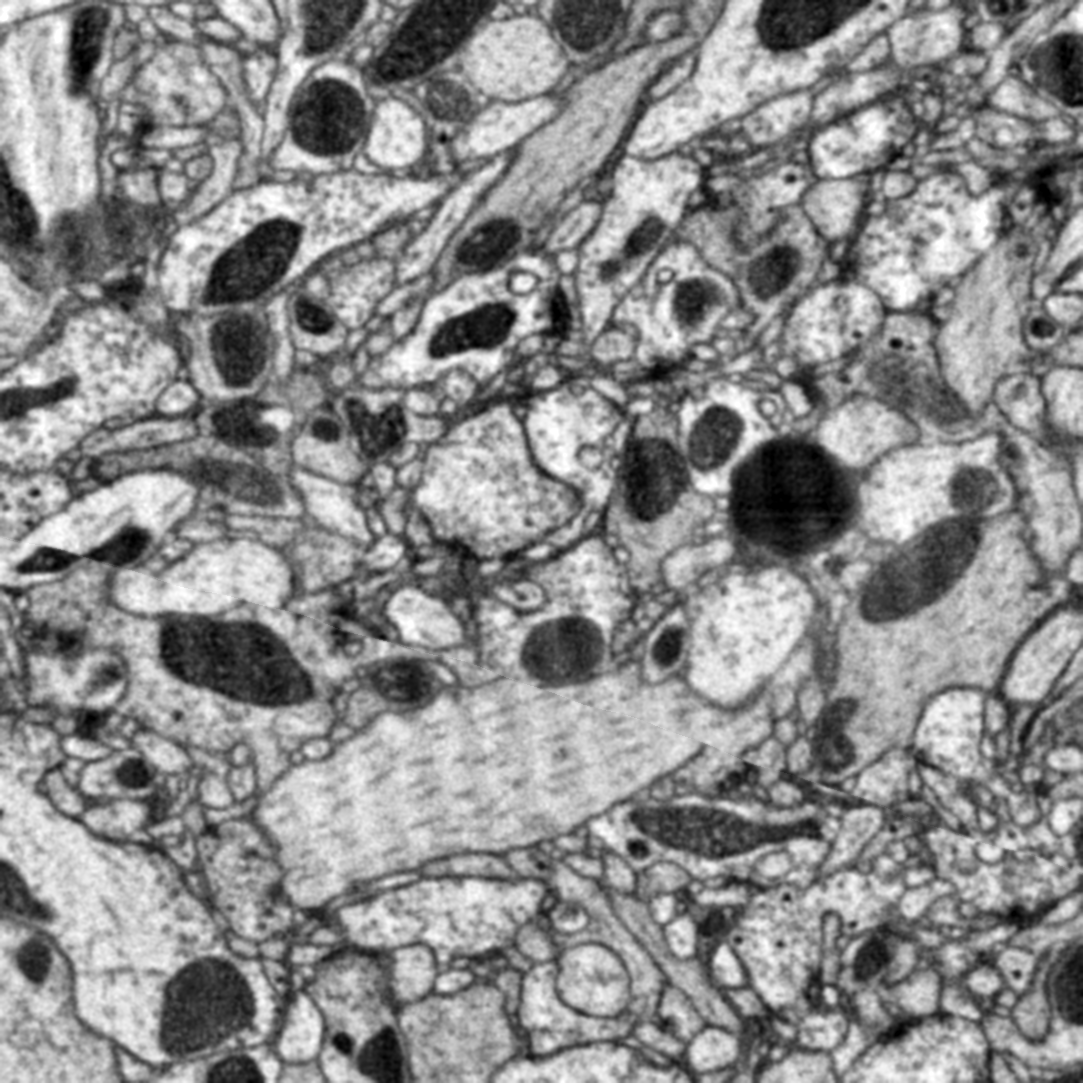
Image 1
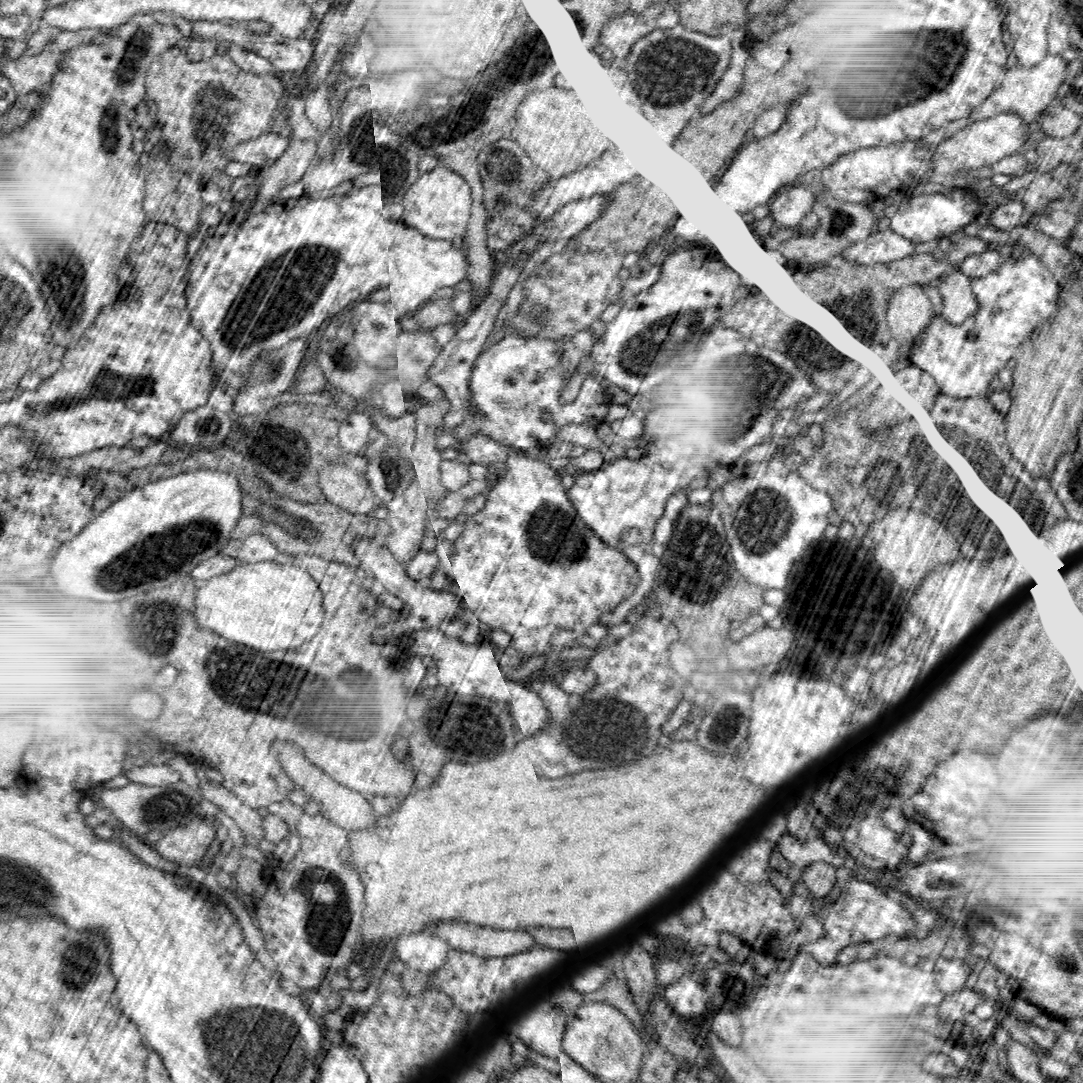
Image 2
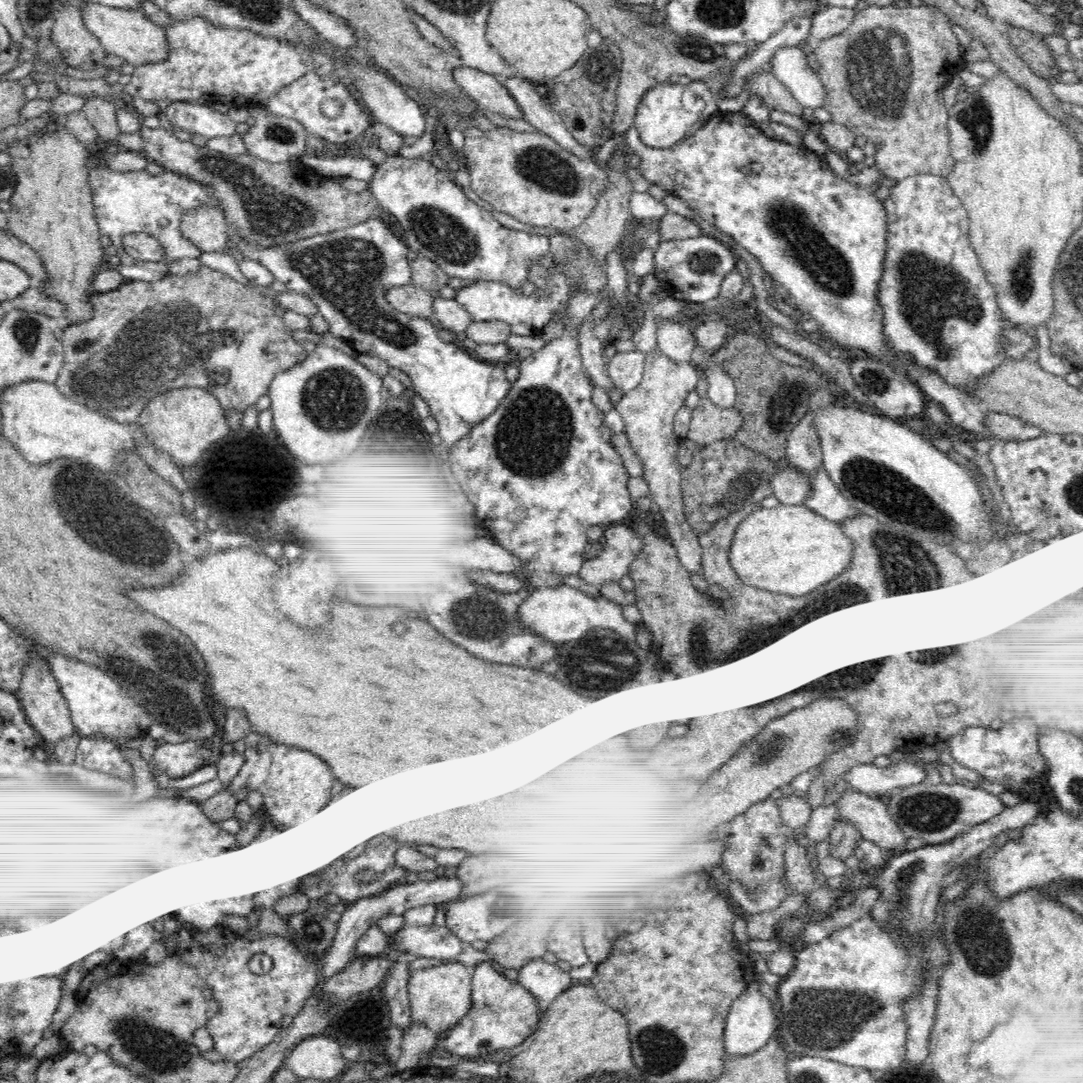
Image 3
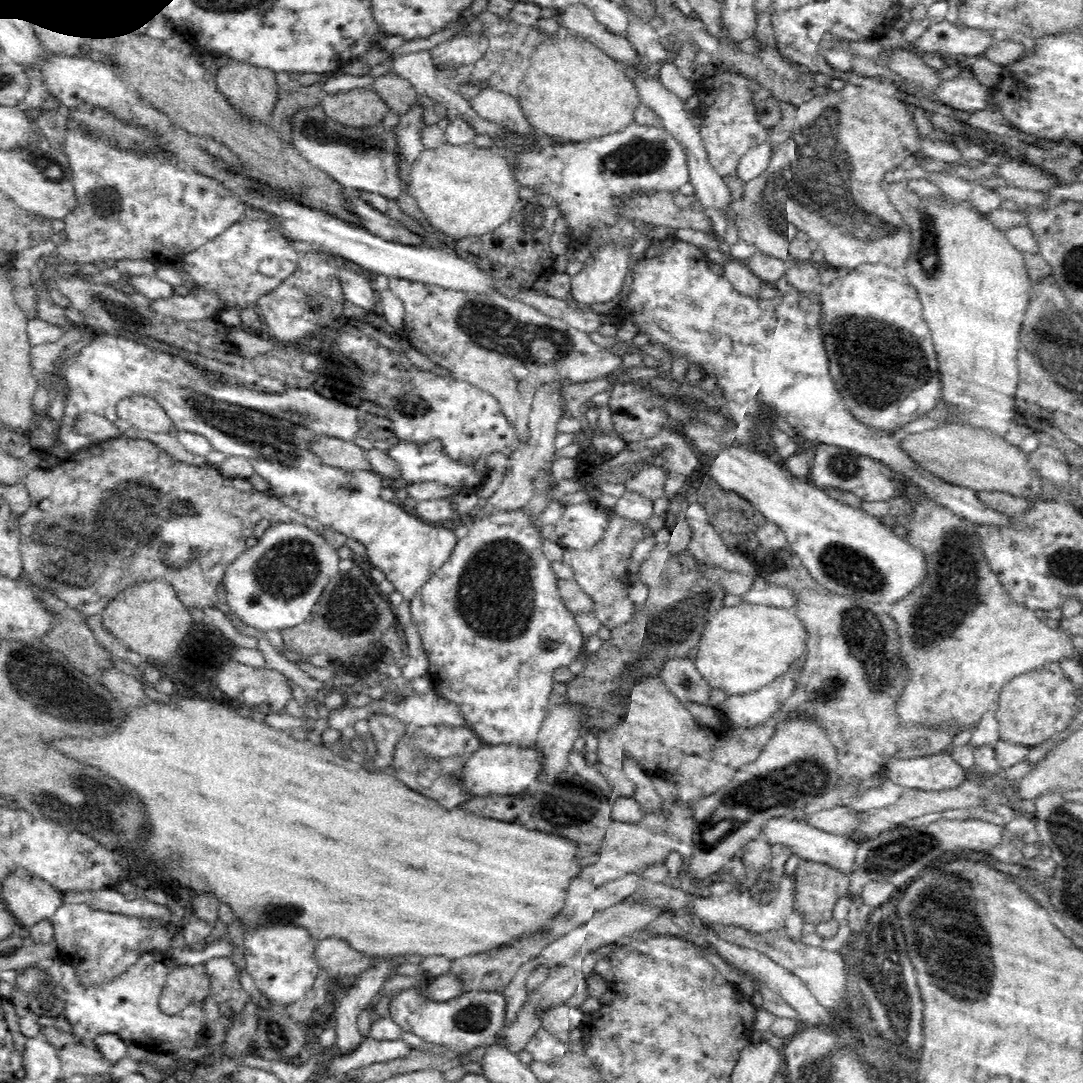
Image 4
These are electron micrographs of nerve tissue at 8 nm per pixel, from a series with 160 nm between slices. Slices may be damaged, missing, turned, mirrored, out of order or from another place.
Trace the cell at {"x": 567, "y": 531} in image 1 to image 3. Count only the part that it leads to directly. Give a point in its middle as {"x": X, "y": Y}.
{"x": 348, "y": 273}

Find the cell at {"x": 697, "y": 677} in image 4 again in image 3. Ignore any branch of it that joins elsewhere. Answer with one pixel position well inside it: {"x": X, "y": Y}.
{"x": 649, "y": 411}

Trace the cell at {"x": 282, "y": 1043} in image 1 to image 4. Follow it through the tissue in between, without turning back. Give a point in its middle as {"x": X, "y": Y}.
{"x": 759, "y": 1062}

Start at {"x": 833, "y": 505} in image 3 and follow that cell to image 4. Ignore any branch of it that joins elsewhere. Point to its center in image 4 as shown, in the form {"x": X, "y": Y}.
{"x": 761, "y": 593}

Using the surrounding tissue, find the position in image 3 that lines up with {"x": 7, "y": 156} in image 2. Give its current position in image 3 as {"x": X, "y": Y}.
{"x": 1082, "y": 118}

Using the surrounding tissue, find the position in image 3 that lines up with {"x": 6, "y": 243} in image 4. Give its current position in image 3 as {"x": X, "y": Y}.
{"x": 80, "y": 78}

